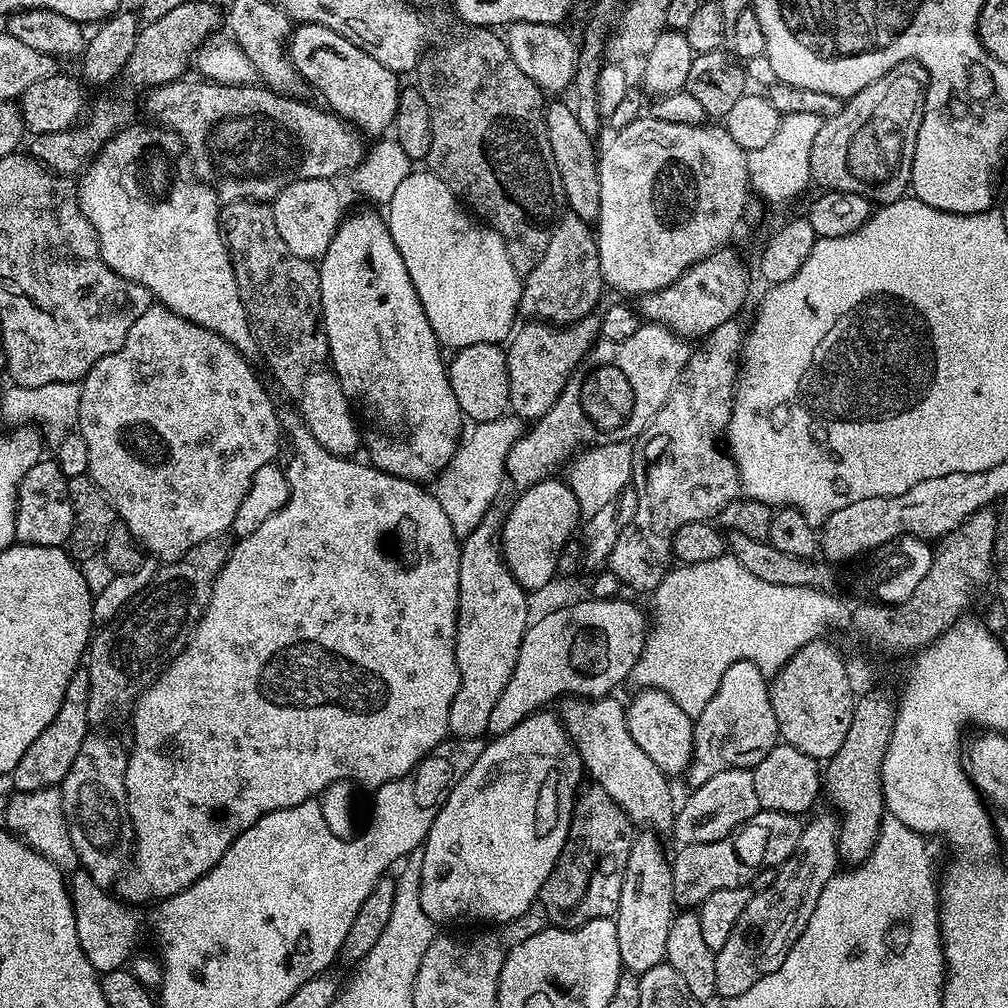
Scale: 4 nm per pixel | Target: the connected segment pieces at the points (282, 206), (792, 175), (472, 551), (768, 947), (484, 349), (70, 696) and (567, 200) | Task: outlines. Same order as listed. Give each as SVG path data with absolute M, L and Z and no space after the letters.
M299 180L286 186L271 201L274 226L282 234L282 242L290 246L290 254L313 262L326 254L342 219L340 192L334 185L332 180Z
M818 114L781 116L774 138L770 138L766 146L758 146L758 150L748 153L748 182L755 195L757 192L772 204L784 204L807 190L808 184L813 183L810 146L814 146L821 123L822 117Z
M489 508L475 530L463 537L460 550L460 597L456 611L456 665L460 681L458 694L450 702L448 731L462 740L475 740L488 732L490 714L514 674L518 650L530 623L529 593L512 577L500 553L498 537L505 513L498 509Z
M820 812L804 824L794 854L777 868L777 877L766 890L752 895L726 946L715 952L717 997L746 994L754 982L766 978L766 974L774 974L774 970L786 962L786 954L790 954L802 930L806 930L810 914L814 914L814 906L818 906L818 897L841 863L840 851L836 848L840 826L837 817L828 812Z
M474 343L459 349L448 364L448 380L458 400L461 413L473 423L496 421L507 413L509 372L505 349L500 344Z
M77 670L70 678L70 686L66 686L66 694L58 706L58 714L30 742L30 750L22 754L18 766L10 773L13 789L16 792L33 792L43 788L56 788L66 778L70 766L74 766L74 758L78 758L78 750L82 750L82 742L90 734L88 718L88 699L90 698L90 678L87 671Z
M549 103L544 109L546 138L554 154L554 166L558 166L560 191L567 211L589 222L595 221L600 205L600 165L598 150L592 146L593 137L588 136L578 122L575 111L564 104Z

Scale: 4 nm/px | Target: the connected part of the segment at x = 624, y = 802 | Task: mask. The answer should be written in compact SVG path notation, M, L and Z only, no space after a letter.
M606 695L599 698L561 699L558 704L560 723L564 725L568 731L568 737L578 750L585 773L596 779L593 780L595 787L606 790L606 794L610 794L610 798L614 798L614 802L622 806L622 810L632 819L633 825L647 826L652 830L671 829L674 819L674 803L672 804L672 788L668 785L671 784L669 777L665 776L662 770L658 770L658 766L654 766L654 762L641 750L638 742L634 742L634 738L630 735L630 726L626 726L628 713L625 705L612 699L616 698Z

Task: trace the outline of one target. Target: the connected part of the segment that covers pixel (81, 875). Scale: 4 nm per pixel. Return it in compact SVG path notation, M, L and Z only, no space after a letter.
M86 871L71 873L70 891L74 922L78 926L78 942L82 942L82 954L86 954L90 966L94 966L98 974L103 974L111 971L114 966L127 965L130 957L137 951L135 948L136 939L140 936L139 922L124 920L125 905L115 895L112 897L107 887L94 882L94 878L90 878Z

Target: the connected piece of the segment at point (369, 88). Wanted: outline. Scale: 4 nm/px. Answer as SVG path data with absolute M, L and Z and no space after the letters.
M299 25L291 33L286 47L288 58L298 70L301 81L307 87L309 84L317 88L324 95L323 103L341 120L365 137L380 138L391 129L402 87L401 77L397 73L386 70L386 66L370 58L366 50L358 50L354 42L346 42L342 34L326 30L326 26Z

